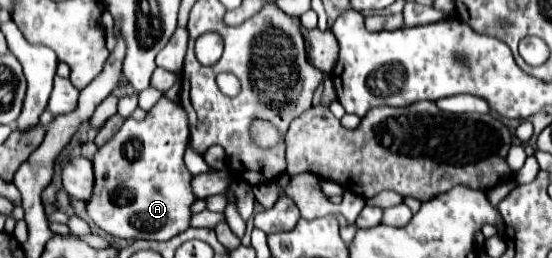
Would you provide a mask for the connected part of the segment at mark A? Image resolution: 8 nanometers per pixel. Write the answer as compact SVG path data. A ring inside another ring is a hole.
M161 97L157 105L147 113L143 121L127 119L121 129L93 155L95 185L93 195L87 201L87 215L105 233L121 239L151 239L169 241L171 237L183 233L189 227L191 203L195 201L191 193L191 173L183 163L183 153L189 139L189 127L185 127L185 111L177 101Z

